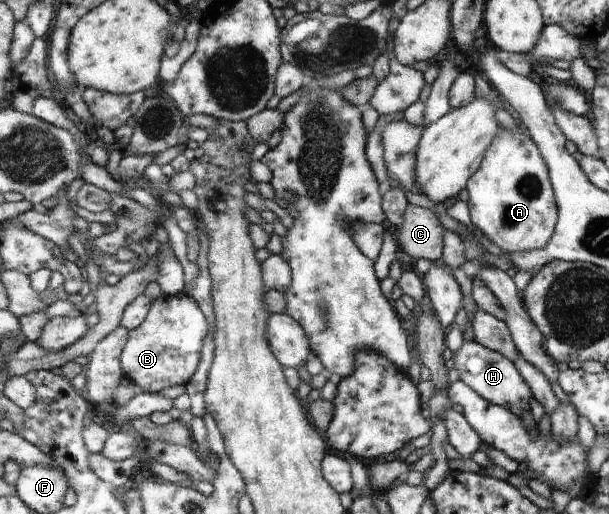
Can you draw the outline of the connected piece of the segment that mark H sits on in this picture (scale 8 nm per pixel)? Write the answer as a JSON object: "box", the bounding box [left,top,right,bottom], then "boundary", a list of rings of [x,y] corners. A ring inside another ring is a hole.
{"box":[452,341,535,417],"boundary":[[[466,341],[458,351],[452,355],[452,361],[460,380],[470,386],[470,389],[477,391],[486,401],[493,402],[494,405],[506,407],[521,417],[525,412],[530,412],[530,403],[535,395],[530,385],[521,375],[512,361],[501,353],[488,349],[473,341]]]}

